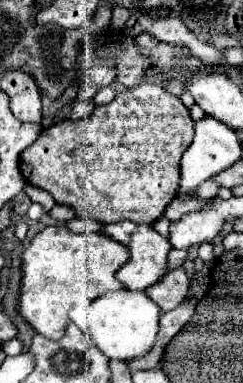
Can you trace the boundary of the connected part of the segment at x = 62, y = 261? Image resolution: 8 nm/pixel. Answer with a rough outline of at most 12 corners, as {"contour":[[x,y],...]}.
{"contour":[[47,226],[23,252],[21,314],[59,340],[73,298],[125,288],[129,250]]}

